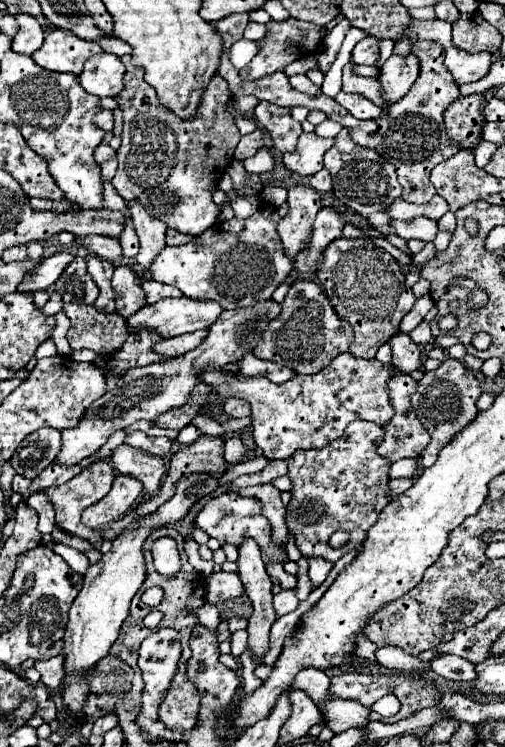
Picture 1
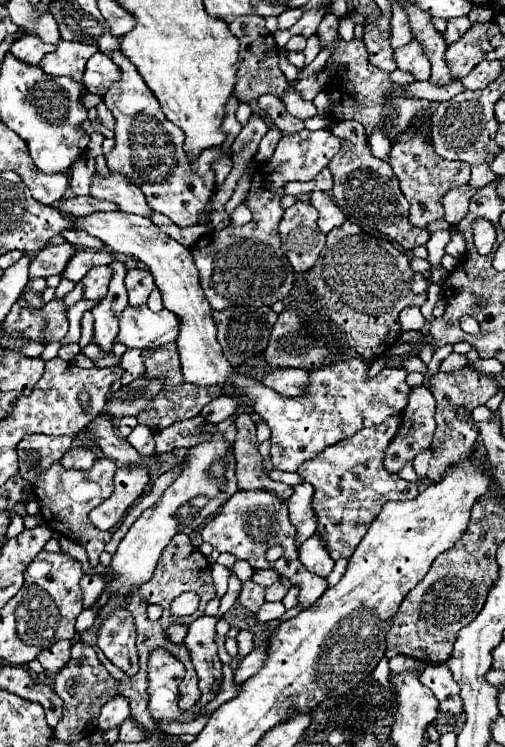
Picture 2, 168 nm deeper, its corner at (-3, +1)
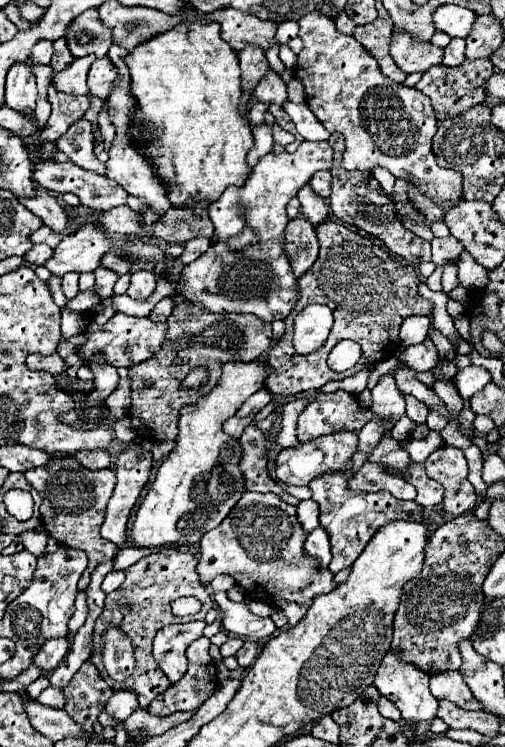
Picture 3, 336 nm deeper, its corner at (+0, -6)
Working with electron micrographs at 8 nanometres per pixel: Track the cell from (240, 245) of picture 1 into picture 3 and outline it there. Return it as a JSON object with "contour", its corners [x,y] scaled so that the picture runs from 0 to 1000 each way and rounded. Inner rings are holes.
{"contour":[[[598,190],[594,201],[582,206],[558,203],[558,206],[527,206],[495,230],[483,249],[451,249],[444,260],[412,276],[412,286],[424,289],[428,297],[428,321],[416,327],[416,332],[360,361],[360,380],[350,383],[350,392],[368,402],[396,407],[412,412],[416,418],[467,418],[467,420],[503,420],[523,431],[539,428],[562,428],[574,415],[586,407],[590,380],[586,369],[570,353],[570,345],[562,340],[562,305],[570,300],[566,289],[566,273],[578,262],[590,260],[590,254],[634,228],[657,225],[657,198],[650,190]],[[483,305],[499,305],[499,311],[511,316],[507,327],[491,327],[479,335],[459,335],[451,329],[451,321],[467,313],[475,313]]]}

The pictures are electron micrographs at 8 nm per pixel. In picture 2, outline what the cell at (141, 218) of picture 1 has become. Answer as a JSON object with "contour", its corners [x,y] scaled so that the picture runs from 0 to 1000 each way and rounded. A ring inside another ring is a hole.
{"contour":[[[220,229],[212,237],[188,232],[176,261],[188,266],[224,269],[236,274],[240,282],[263,282],[271,288],[291,288],[291,290],[299,285],[287,264],[283,264],[283,256],[240,232]]]}

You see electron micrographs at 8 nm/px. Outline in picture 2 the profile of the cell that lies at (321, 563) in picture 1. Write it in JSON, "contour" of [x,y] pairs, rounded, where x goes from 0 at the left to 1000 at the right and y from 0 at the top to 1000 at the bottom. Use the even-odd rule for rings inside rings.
{"contour":[[[628,711],[604,727],[596,727],[592,748],[616,767],[624,767],[632,772],[648,772],[663,756],[663,751],[655,748],[655,743],[651,743],[648,732],[640,730],[640,722]]]}

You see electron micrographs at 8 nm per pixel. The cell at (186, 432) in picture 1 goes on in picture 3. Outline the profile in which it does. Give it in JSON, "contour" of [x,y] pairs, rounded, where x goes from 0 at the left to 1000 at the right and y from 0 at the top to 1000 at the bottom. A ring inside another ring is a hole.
{"contour":[[[527,519],[511,522],[503,530],[495,530],[495,533],[483,538],[483,544],[475,546],[475,552],[467,552],[467,560],[487,560],[487,557],[499,557],[499,554],[515,552],[535,535],[539,535],[539,530],[535,530],[535,525],[531,525]]]}

